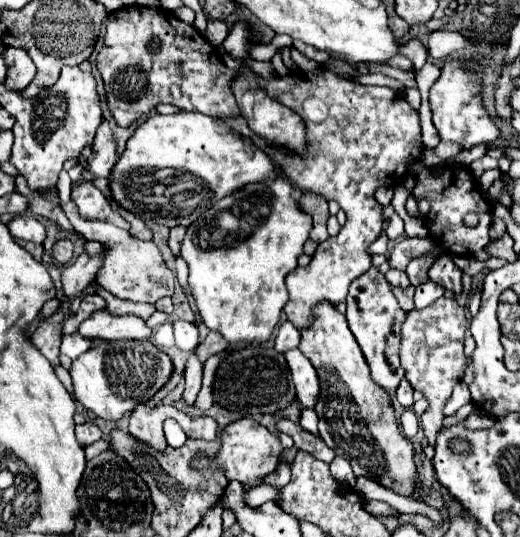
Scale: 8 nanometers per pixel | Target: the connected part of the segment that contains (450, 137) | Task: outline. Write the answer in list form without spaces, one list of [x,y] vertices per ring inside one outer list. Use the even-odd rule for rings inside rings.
[[[447,62],[441,68],[441,76],[431,88],[429,102],[433,112],[433,124],[443,142],[453,142],[459,144],[463,150],[471,150],[473,146],[493,142],[499,136],[497,126],[491,122],[489,114],[481,108],[479,92],[481,78],[477,76],[475,68],[463,68],[457,62]]]

